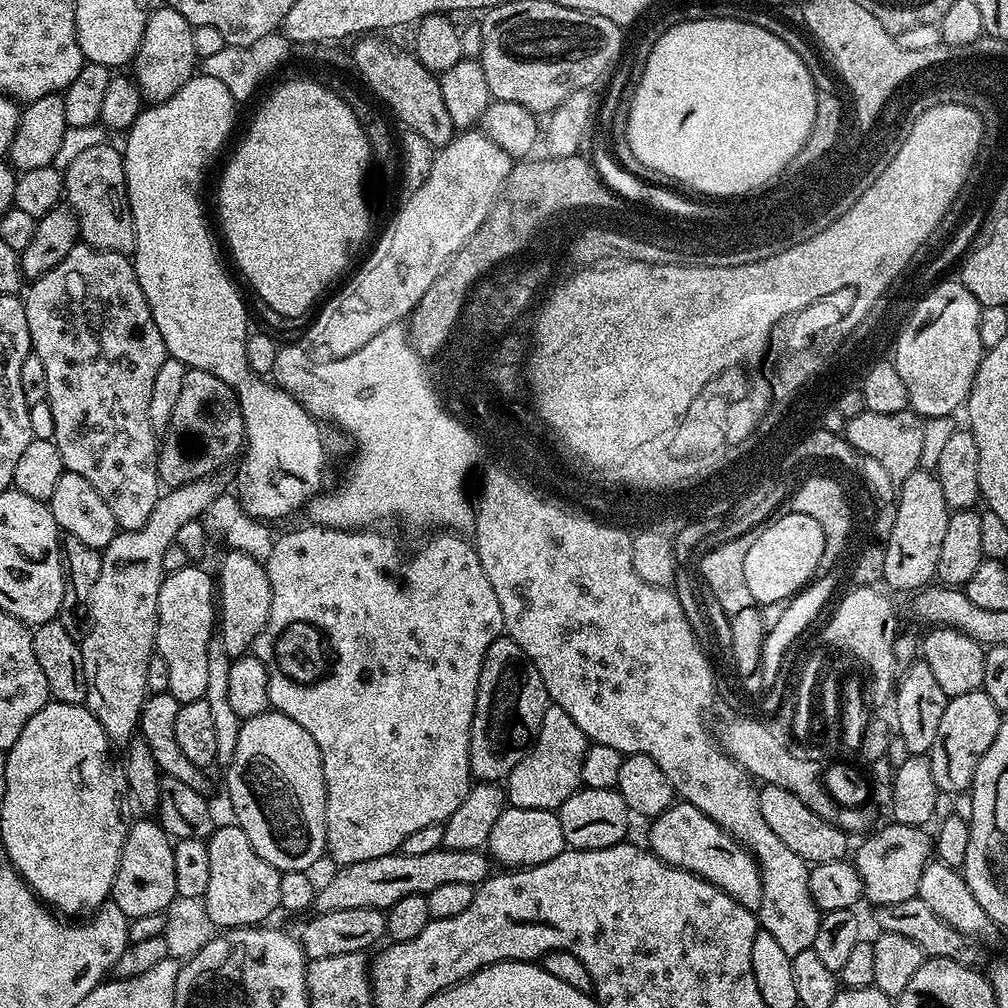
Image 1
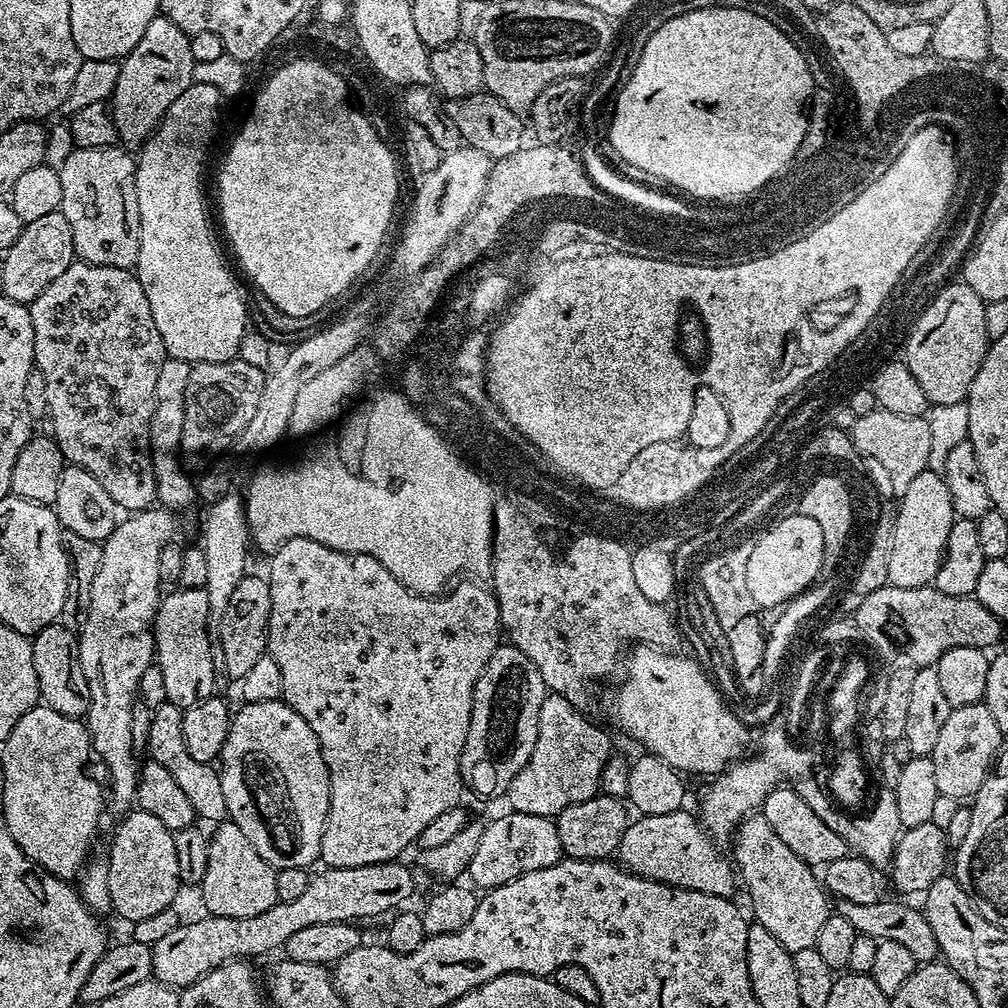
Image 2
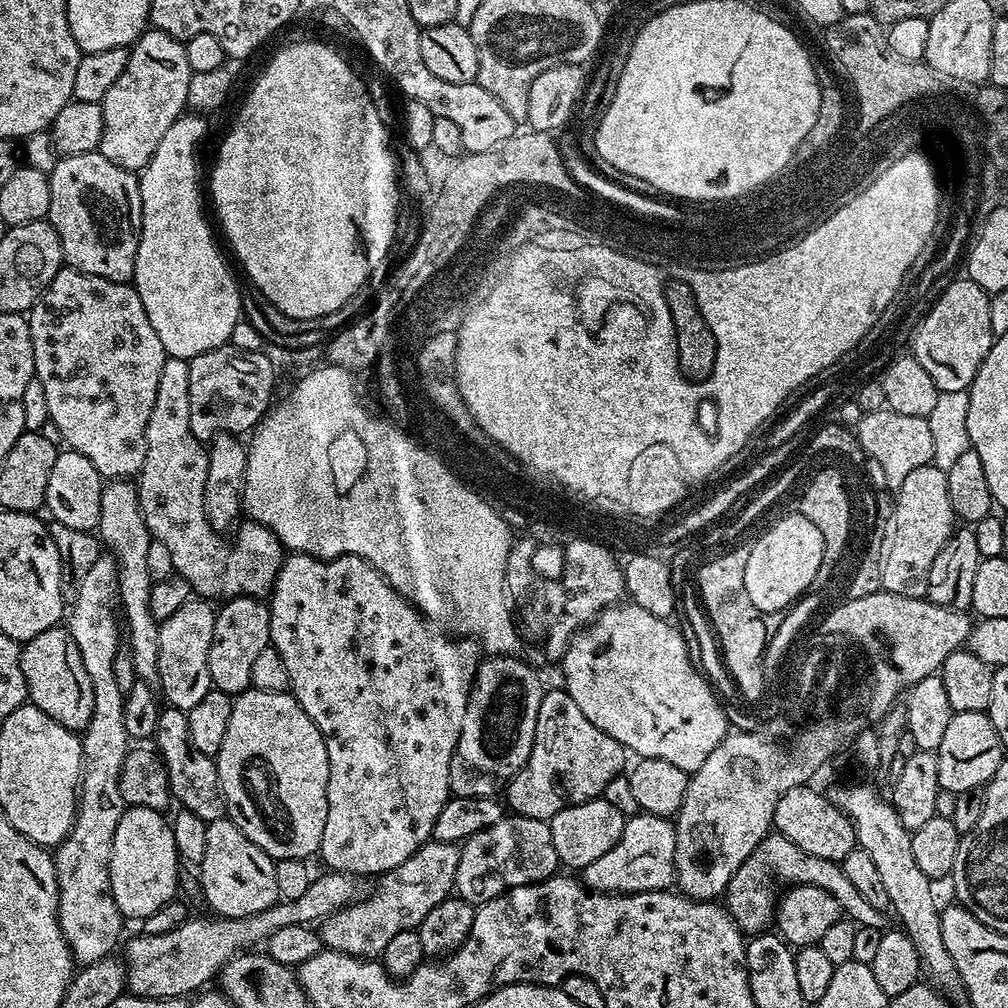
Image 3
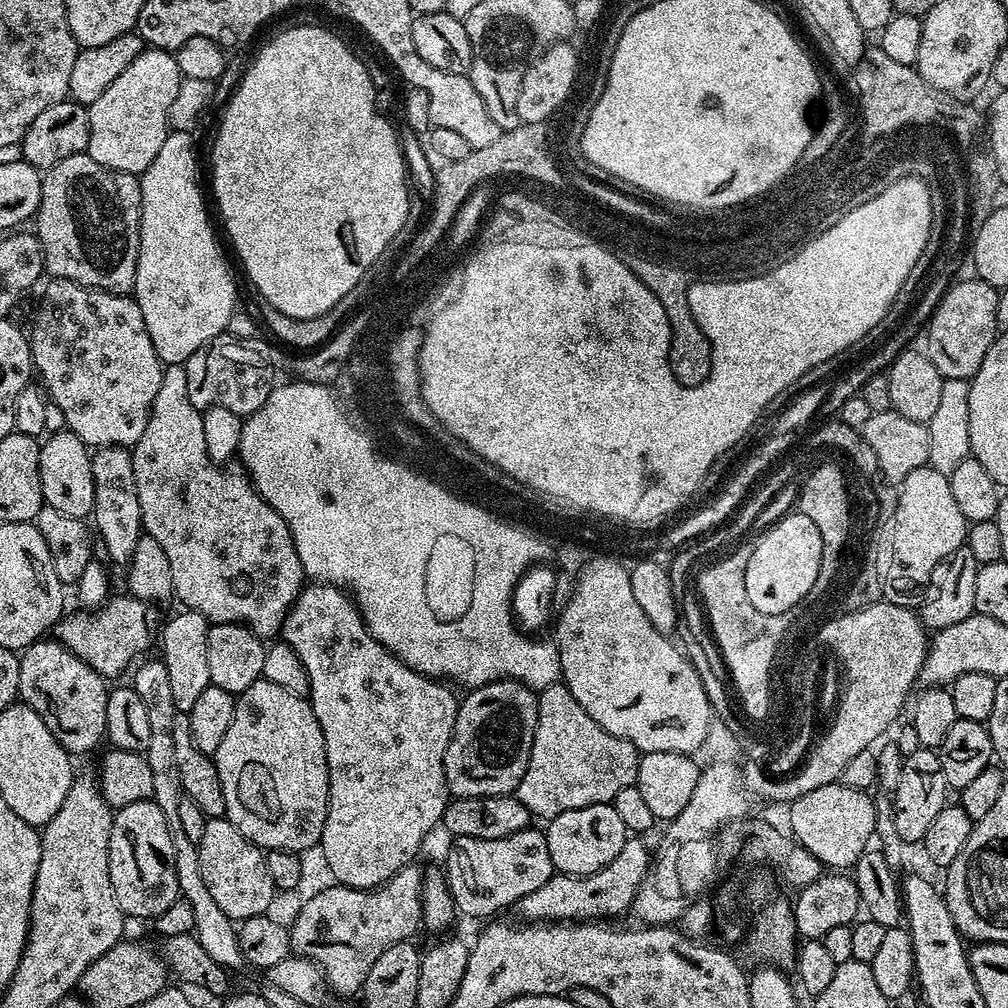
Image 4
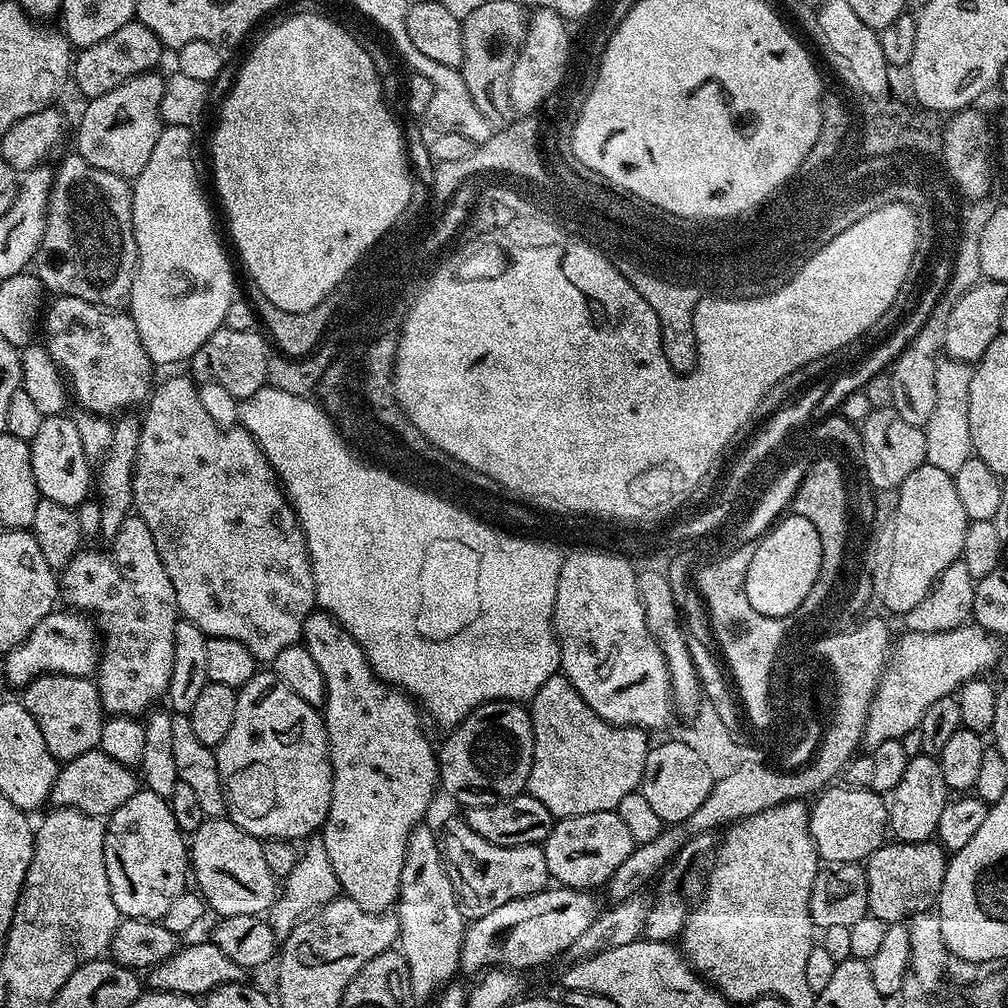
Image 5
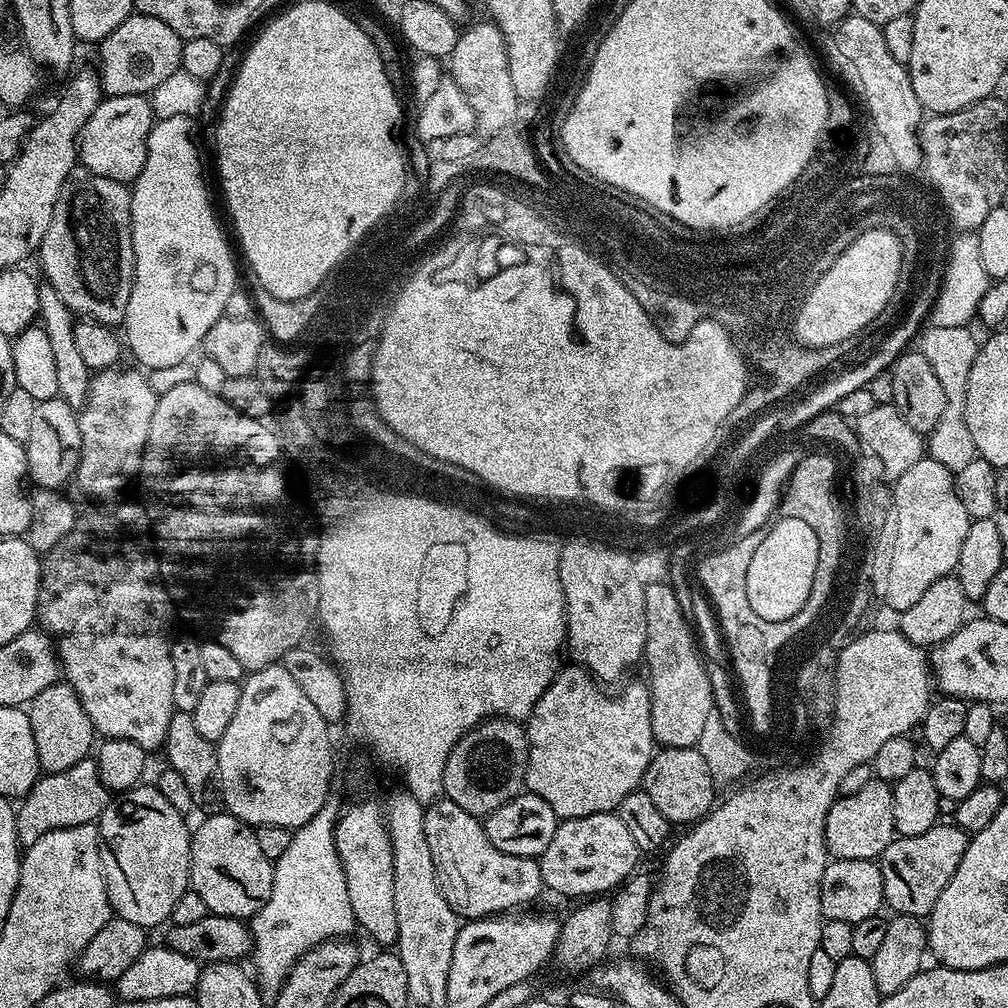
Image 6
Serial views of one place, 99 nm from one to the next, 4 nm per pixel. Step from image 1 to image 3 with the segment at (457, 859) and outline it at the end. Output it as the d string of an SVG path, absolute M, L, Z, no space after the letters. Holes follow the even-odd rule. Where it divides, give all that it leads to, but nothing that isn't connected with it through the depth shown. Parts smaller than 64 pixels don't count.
M331 870L325 873L325 876L317 875L313 879L310 890L305 890L299 898L280 900L271 904L266 910L258 914L250 914L246 918L233 920L189 918L182 926L178 926L178 930L170 930L170 934L149 936L137 934L128 945L127 943L123 945L125 948L122 959L128 966L127 991L134 996L155 1000L191 997L207 985L204 984L207 980L217 979L220 967L225 962L253 946L263 945L270 938L270 934L282 930L282 926L315 925L330 914L361 899L365 891L365 881L361 877Z

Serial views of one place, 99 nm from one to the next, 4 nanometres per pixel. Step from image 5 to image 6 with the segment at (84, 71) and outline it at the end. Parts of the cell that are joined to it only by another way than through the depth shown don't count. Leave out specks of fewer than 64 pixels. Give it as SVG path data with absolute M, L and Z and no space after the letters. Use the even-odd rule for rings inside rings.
M133 14L128 16L105 40L99 41L100 68L98 75L105 96L148 96L170 74L181 71L180 59L184 41L166 22Z

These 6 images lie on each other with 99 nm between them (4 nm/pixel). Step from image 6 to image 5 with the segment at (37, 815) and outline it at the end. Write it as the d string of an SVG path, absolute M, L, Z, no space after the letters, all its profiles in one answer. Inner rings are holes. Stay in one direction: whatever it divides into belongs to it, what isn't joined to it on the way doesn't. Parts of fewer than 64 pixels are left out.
M95 747L86 754L67 761L57 771L50 800L56 808L76 808L91 816L107 818L114 810L118 810L118 806L122 806L122 802L127 802L137 790L137 773L122 762L114 762L110 754L101 752L99 747Z

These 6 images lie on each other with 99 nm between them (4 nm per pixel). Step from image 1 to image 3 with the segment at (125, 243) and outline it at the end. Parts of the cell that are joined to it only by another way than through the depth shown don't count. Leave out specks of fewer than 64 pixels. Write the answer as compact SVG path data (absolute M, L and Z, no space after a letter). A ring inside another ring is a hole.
M100 151L60 156L50 173L50 210L46 217L54 226L62 242L64 264L98 278L127 284L134 274L134 262L138 254L140 227L142 226L142 194L140 181L135 171L110 162Z

